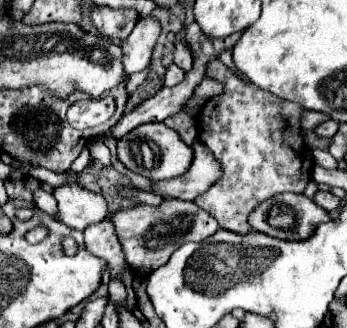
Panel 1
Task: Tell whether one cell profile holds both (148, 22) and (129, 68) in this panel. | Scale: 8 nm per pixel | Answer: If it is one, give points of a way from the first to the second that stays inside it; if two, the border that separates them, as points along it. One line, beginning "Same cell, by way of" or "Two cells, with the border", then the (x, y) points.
Same cell, by way of (142, 44)

